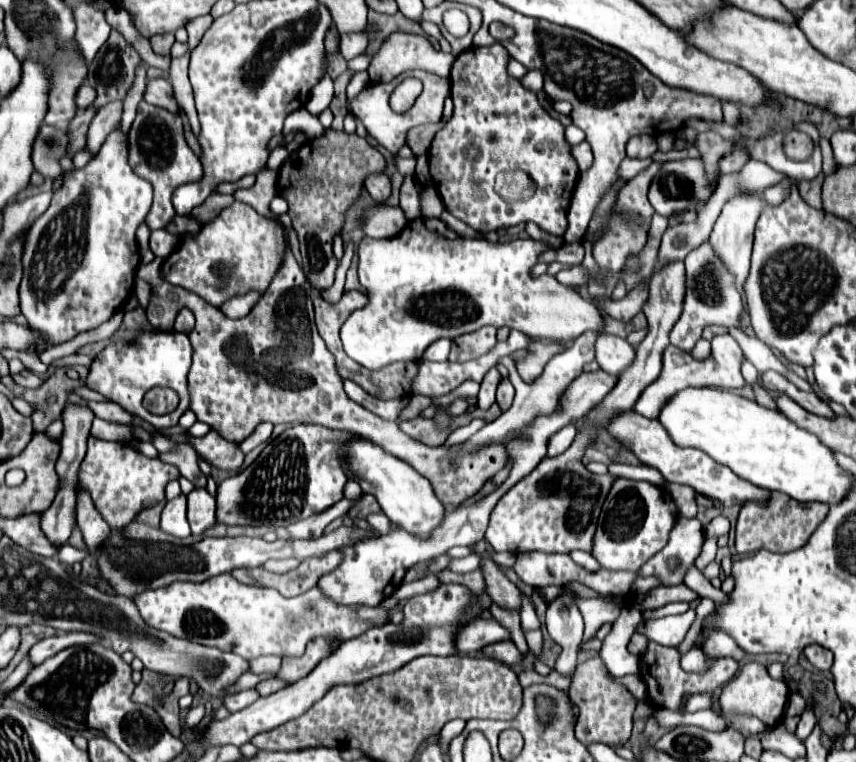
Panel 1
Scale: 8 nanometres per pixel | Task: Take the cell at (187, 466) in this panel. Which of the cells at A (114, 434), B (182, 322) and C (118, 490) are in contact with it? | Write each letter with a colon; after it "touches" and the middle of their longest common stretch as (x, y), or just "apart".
A: apart
B: apart
C: touches (170, 463)

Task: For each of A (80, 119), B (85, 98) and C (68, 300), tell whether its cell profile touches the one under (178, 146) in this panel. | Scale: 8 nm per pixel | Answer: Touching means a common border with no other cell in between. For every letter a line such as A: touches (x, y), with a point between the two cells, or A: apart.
A: apart
B: apart
C: touches (140, 176)

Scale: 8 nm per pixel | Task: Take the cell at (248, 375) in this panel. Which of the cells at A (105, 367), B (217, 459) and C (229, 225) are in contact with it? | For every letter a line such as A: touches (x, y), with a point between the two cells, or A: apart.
A: touches (189, 370)
B: touches (224, 437)
C: touches (184, 288)

